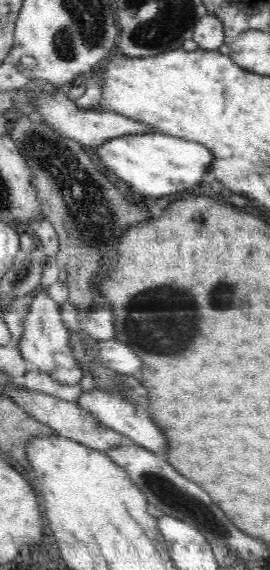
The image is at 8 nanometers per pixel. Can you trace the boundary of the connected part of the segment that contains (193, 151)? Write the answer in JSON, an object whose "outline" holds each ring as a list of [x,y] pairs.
{"outline":[[[160,132],[127,135],[105,141],[96,147],[95,154],[99,156],[98,167],[109,169],[116,181],[137,194],[158,199],[201,182],[207,168],[211,172],[215,164],[215,154],[209,147]]]}

